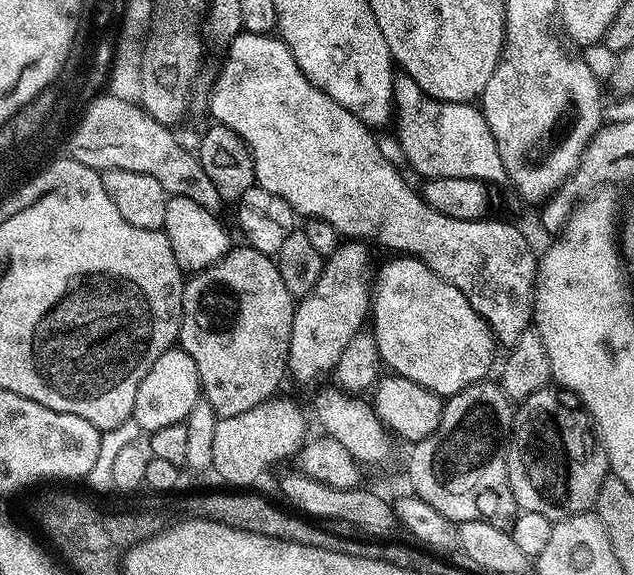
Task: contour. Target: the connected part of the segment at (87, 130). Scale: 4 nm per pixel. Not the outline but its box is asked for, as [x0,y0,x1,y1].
[74,99,224,213]

